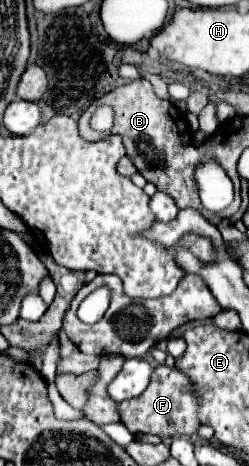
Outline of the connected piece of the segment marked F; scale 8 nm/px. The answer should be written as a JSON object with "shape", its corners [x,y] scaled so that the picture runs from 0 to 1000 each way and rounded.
{"shape":[[[643,781],[618,803],[594,837],[562,845],[562,854],[530,854],[514,863],[474,867],[482,906],[530,927],[530,931],[627,931],[651,944],[699,940],[699,936],[763,936],[795,927],[803,901],[795,901],[795,850],[771,815],[723,798],[707,785]]]}

